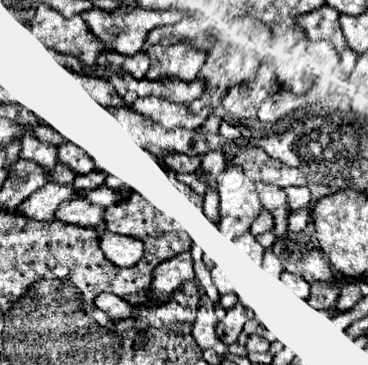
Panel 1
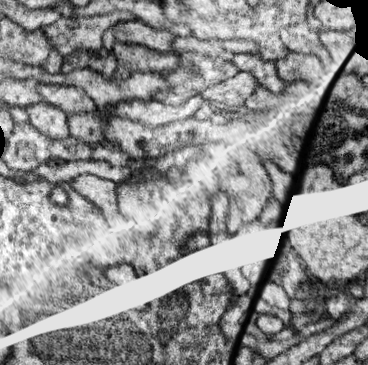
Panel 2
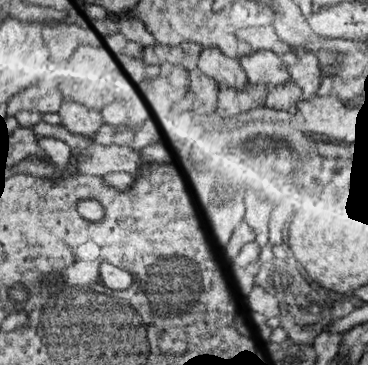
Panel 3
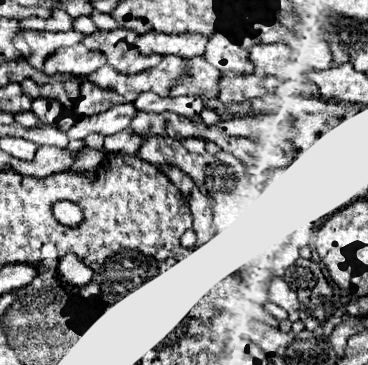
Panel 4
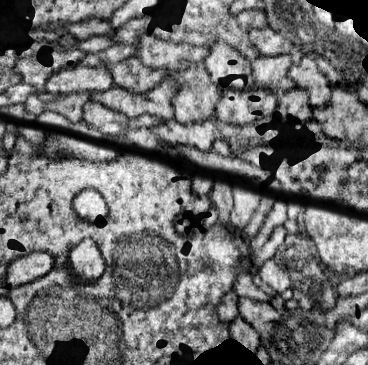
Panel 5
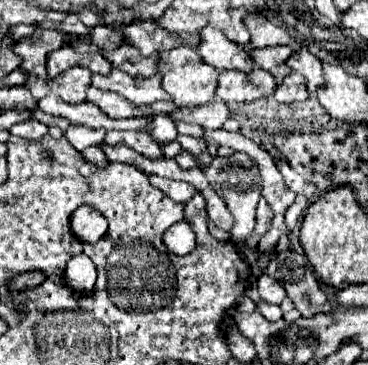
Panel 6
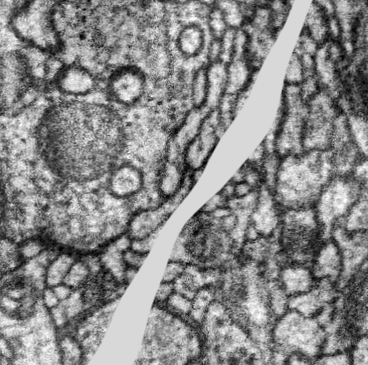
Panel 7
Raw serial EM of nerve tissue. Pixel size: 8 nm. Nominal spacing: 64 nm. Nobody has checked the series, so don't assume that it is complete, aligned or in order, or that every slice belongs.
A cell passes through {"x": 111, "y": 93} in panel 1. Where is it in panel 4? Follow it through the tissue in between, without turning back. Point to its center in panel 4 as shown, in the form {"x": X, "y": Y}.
{"x": 66, "y": 92}

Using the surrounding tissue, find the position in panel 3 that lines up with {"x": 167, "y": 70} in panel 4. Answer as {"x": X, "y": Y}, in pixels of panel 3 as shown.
{"x": 161, "y": 81}

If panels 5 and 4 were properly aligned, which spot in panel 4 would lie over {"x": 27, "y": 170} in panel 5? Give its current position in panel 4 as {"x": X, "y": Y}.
{"x": 13, "y": 181}

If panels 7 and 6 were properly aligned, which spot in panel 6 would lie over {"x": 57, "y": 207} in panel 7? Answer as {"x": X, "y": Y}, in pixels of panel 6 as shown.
{"x": 201, "y": 307}

